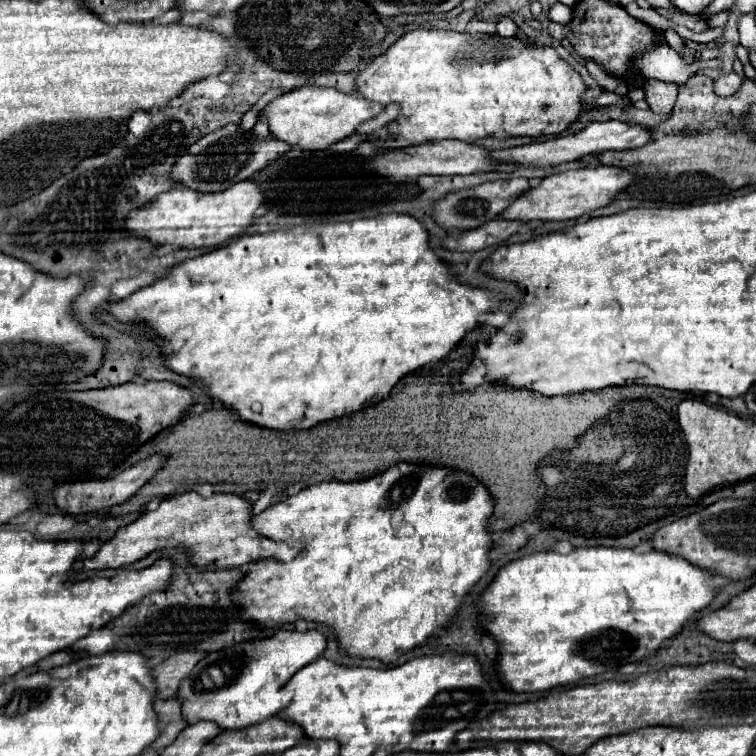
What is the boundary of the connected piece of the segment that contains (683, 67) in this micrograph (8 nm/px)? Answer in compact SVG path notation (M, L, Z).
M660 44L644 54L640 54L636 60L636 68L644 78L654 78L662 82L676 82L682 84L702 68L718 68L718 62L711 59L708 61L696 61L693 64L684 64L684 60L678 56L676 50L672 50L668 44Z

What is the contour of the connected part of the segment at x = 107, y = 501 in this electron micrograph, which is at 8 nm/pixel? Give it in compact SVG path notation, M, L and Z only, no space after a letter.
M156 452L144 460L140 460L138 464L122 470L118 476L114 478L106 478L106 480L84 480L84 482L70 482L70 484L62 484L54 490L54 500L58 504L58 508L62 508L68 514L90 514L90 512L98 512L110 506L118 506L122 502L126 502L128 498L132 498L148 480L152 480L152 476L162 468L162 462L166 460L164 454Z

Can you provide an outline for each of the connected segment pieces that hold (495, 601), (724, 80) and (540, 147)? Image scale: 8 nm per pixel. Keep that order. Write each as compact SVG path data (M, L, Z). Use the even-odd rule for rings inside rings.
M590 546L574 548L570 554L538 552L506 564L482 594L480 608L484 616L494 618L486 622L486 628L500 642L498 672L504 684L514 692L538 692L652 656L714 600L718 594L714 580L712 570L654 548L636 552L632 548Z
M732 70L727 74L721 75L714 82L714 91L719 96L730 96L738 91L742 83L743 79Z
M606 120L606 122L592 122L584 130L580 130L578 134L572 134L572 136L558 136L558 138L550 138L544 142L532 142L526 146L510 148L510 150L496 150L496 152L492 152L492 156L496 160L514 162L514 164L522 164L522 166L556 166L556 164L580 160L584 156L592 156L592 154L598 154L604 150L640 148L648 142L652 142L652 136L650 136L650 128L644 128L644 124L630 124L624 120Z

